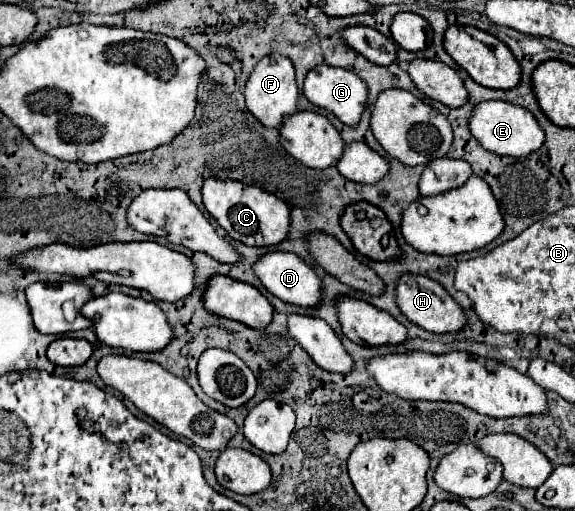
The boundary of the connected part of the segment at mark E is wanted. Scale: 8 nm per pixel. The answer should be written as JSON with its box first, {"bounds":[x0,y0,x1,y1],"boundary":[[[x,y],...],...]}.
{"bounds":[468,101,544,157],"boundary":[[[482,101],[482,103],[478,103],[470,113],[468,129],[470,129],[472,137],[484,149],[488,149],[490,153],[496,153],[496,155],[522,157],[522,155],[528,155],[528,153],[540,149],[544,143],[544,131],[538,125],[538,121],[534,119],[534,115],[530,111],[526,111],[524,107],[512,105],[508,101]]]}

